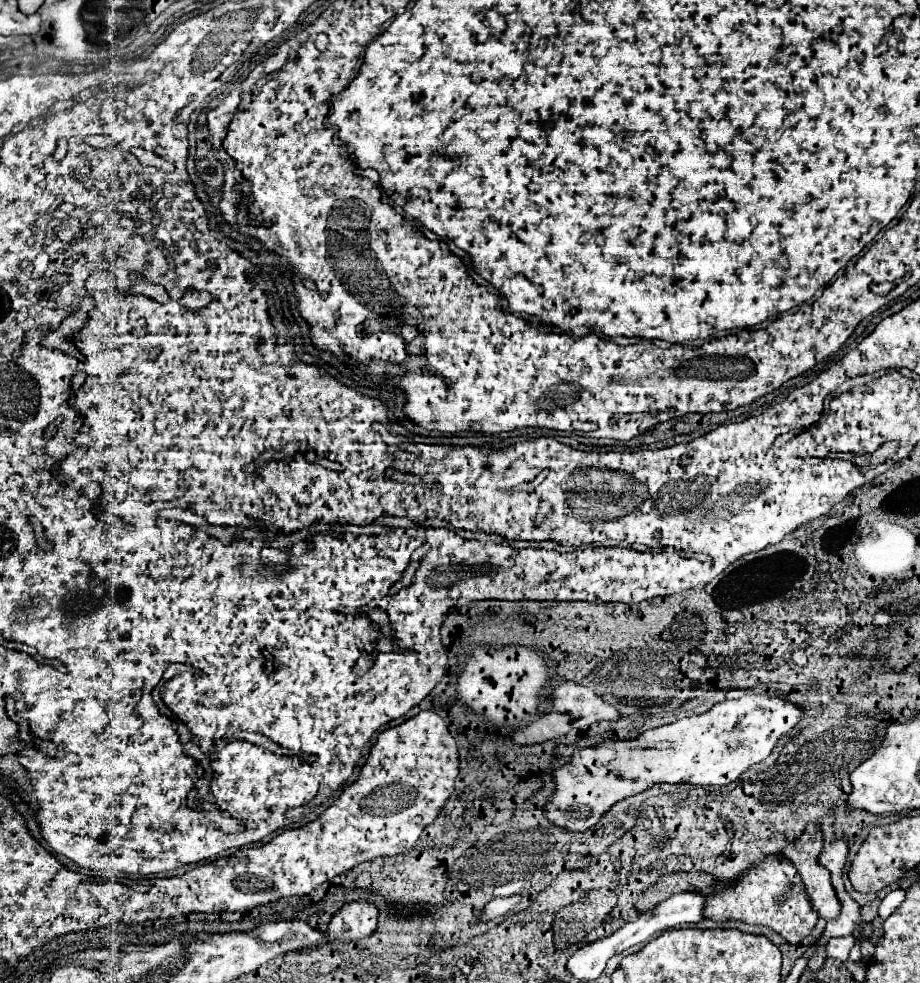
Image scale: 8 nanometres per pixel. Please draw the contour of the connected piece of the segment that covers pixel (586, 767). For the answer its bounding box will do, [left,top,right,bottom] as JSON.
[545,694,803,832]

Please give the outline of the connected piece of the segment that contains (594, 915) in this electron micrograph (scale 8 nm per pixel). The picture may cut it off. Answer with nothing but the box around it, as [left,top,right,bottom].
[553,888,615,950]

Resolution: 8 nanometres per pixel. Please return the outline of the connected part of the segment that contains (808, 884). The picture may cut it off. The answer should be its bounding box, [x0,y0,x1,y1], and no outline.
[783,822,841,920]

